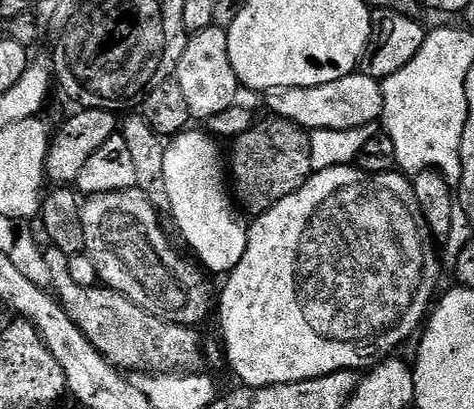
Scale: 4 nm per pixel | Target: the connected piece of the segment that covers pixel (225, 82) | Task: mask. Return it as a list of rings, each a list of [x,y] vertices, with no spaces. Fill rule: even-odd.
[[[214,24],[189,34],[183,56],[179,56],[175,80],[187,99],[190,119],[208,120],[211,116],[219,116],[219,112],[227,112],[227,108],[238,105],[237,93],[242,93],[243,87],[235,76],[235,68],[231,68],[228,29]]]

